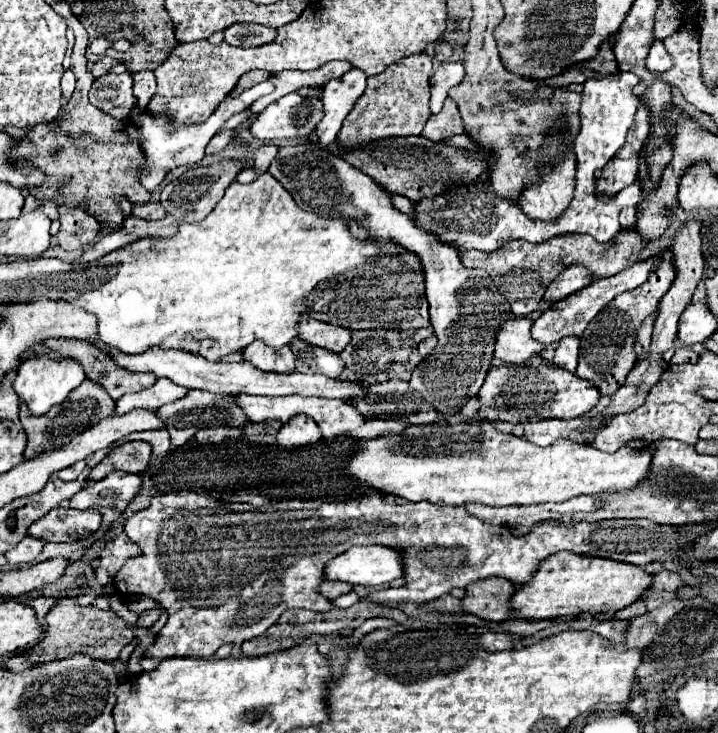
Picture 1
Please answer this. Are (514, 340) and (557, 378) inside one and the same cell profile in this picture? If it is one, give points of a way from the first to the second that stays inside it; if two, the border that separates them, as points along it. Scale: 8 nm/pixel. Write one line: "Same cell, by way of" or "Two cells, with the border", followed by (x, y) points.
Two cells, with the border (495, 362), (501, 364), (509, 363), (514, 365), (521, 365), (522, 363), (527, 363), (528, 359), (531, 359), (533, 356), (541, 356)

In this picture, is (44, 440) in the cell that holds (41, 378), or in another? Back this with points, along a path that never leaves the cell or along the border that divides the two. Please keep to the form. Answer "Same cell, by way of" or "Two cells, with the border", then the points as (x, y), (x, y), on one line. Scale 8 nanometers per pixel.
Two cells, with the border (21, 402), (28, 406), (33, 416), (45, 415), (52, 407), (63, 403), (68, 398), (70, 391), (76, 390), (76, 387), (79, 387), (87, 378)

